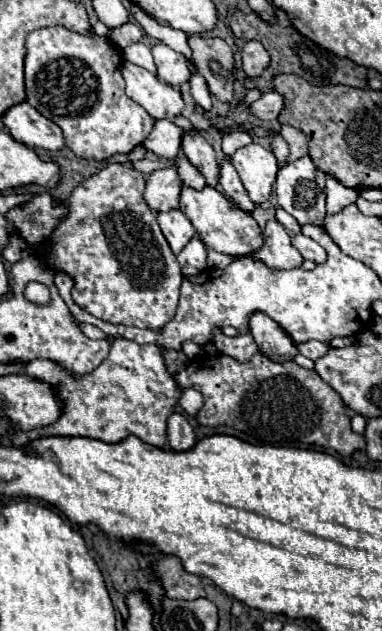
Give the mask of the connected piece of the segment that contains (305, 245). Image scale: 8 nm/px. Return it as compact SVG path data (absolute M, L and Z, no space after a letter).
M297 234L297 236L291 236L293 238L293 246L301 252L301 256L305 260L311 260L315 264L321 264L327 260L327 252L321 244L317 244L313 238L307 238L303 234Z

